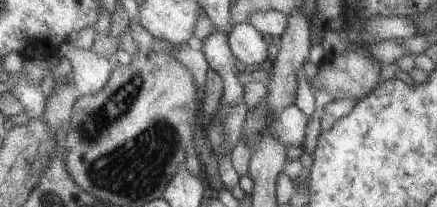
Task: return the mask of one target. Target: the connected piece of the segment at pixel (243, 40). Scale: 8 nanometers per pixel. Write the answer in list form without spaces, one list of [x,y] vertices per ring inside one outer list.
[[[234,24],[227,36],[227,44],[232,56],[248,69],[266,66],[270,60],[267,55],[268,45],[251,24]]]

